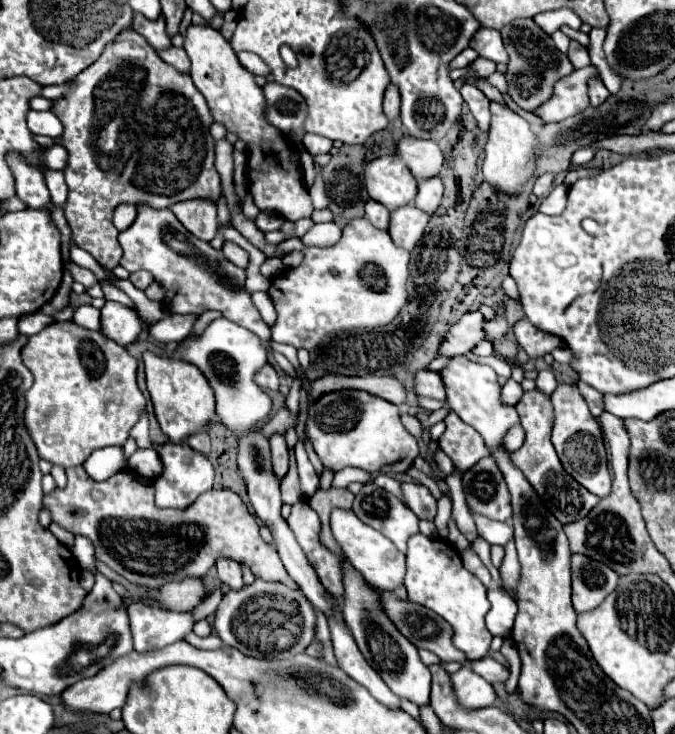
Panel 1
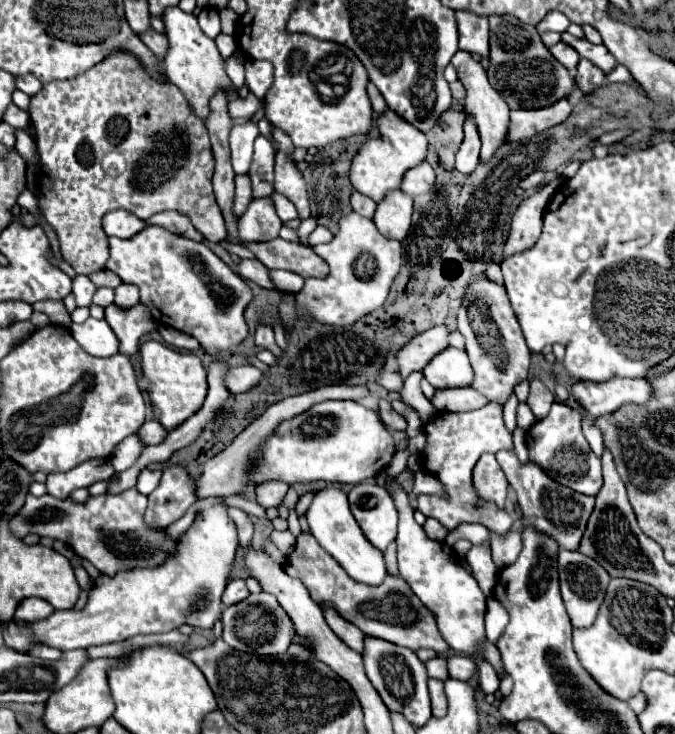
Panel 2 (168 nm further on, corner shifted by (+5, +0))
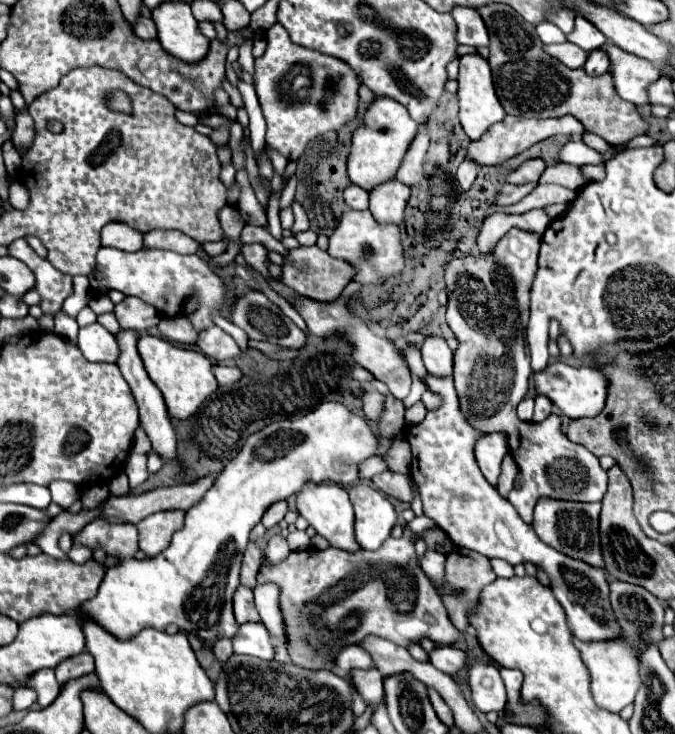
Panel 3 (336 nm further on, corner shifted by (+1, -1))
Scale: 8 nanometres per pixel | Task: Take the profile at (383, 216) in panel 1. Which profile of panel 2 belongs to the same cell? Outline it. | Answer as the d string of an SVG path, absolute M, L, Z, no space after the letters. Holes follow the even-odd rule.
M352 192L352 198L350 198L350 204L354 208L354 212L358 212L360 216L372 220L374 214L376 214L376 202L360 192Z

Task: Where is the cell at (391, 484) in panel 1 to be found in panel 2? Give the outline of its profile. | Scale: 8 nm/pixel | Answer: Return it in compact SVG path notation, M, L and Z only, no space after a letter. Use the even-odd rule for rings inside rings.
M386 476L386 488L392 492L392 500L398 510L398 568L400 576L408 582L412 592L422 600L422 604L434 614L438 630L442 638L448 642L448 646L458 652L470 656L478 666L478 678L480 688L486 694L494 694L500 686L500 678L496 670L490 666L490 662L484 656L484 612L486 612L486 596L482 594L478 582L470 572L466 572L458 564L456 552L446 542L436 542L426 536L422 526L414 520L414 508L410 504L408 492L396 482L396 478Z

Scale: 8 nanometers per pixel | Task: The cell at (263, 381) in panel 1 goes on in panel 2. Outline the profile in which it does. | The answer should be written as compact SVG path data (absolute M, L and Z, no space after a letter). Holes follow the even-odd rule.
M252 364L234 366L234 368L230 368L230 372L226 376L226 386L232 394L240 394L240 392L248 392L256 384L260 384L262 378L264 378L262 372Z

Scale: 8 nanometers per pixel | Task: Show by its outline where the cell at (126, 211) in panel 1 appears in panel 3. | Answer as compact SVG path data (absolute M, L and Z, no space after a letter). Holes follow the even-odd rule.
M108 223L102 229L102 247L114 247L126 253L134 253L140 251L142 245L142 233L136 233L134 229L128 229L128 225L120 225L116 223Z

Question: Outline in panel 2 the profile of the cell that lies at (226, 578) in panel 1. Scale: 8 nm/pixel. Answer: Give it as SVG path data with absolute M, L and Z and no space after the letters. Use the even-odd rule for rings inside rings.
M230 578L228 580L228 586L222 594L222 604L228 606L228 604L236 604L240 600L244 600L244 596L248 596L248 588L244 584L244 580L240 578Z

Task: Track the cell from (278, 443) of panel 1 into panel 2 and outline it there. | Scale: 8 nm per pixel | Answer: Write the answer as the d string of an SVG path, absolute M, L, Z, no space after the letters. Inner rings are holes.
M266 480L256 488L256 496L258 496L258 504L262 508L270 508L270 506L278 506L284 496L286 496L288 484L284 484L282 480Z

